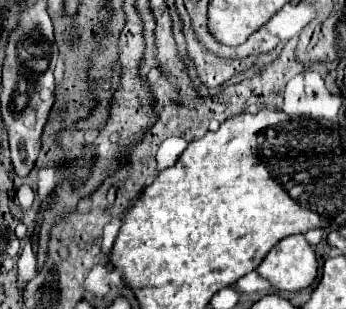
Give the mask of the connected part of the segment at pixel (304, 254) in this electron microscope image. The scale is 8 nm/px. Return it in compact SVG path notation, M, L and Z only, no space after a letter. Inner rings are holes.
M290 235L286 239L282 239L278 245L274 245L268 255L262 259L262 263L256 267L258 275L268 279L270 285L278 291L300 291L308 285L312 285L312 281L318 275L318 261L314 255L314 249L310 249L308 241L304 239L304 235Z

